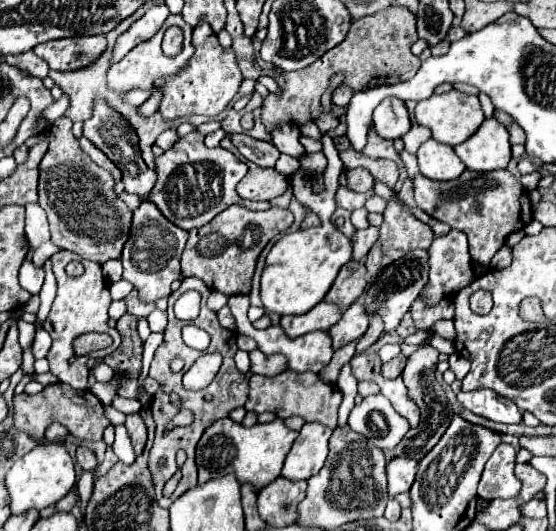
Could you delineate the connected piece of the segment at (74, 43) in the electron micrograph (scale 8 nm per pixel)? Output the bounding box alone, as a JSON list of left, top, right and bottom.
[34,37,106,71]

